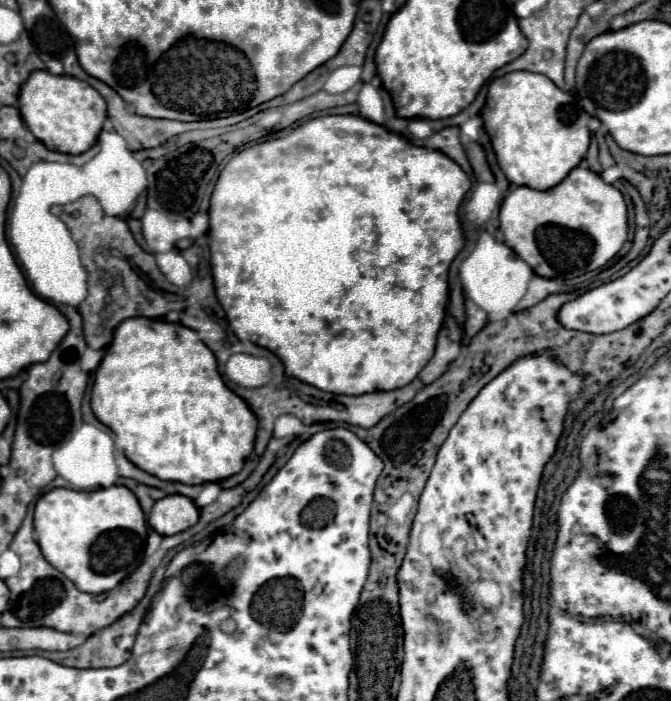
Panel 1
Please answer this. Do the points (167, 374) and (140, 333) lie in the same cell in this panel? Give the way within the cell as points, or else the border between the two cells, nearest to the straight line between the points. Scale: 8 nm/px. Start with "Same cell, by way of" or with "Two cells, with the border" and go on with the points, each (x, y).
Same cell, by way of (171, 343)

